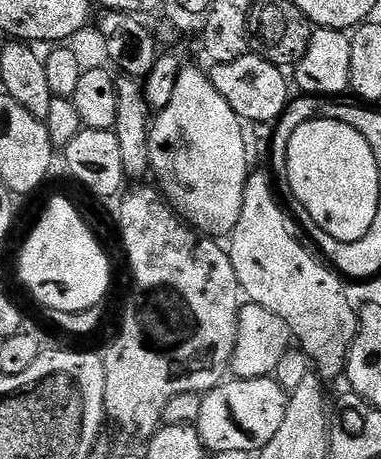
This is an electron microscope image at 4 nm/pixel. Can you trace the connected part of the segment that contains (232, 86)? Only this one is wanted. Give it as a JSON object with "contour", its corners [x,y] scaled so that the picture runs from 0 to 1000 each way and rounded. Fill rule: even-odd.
{"contour":[[[654,115],[601,137],[556,137],[551,150],[562,194],[572,194],[593,229],[604,229],[604,237],[614,237],[614,246],[643,270],[722,270],[761,222],[756,181],[745,174],[748,157],[677,118]]]}

